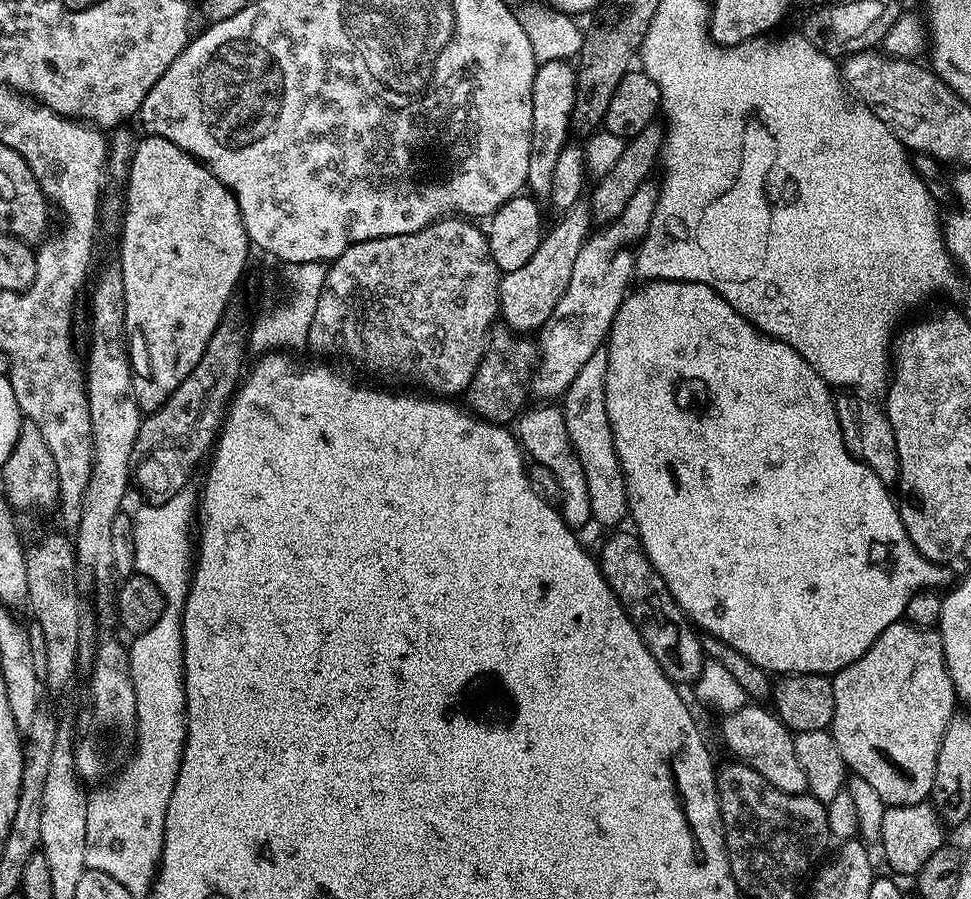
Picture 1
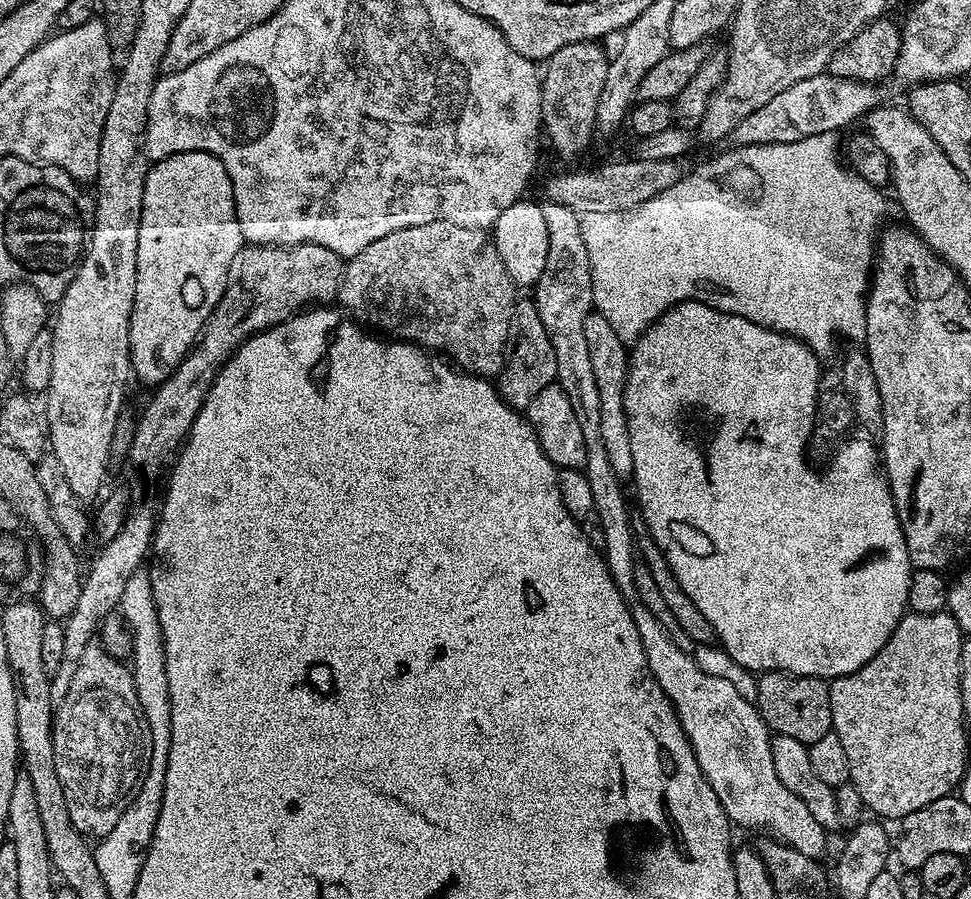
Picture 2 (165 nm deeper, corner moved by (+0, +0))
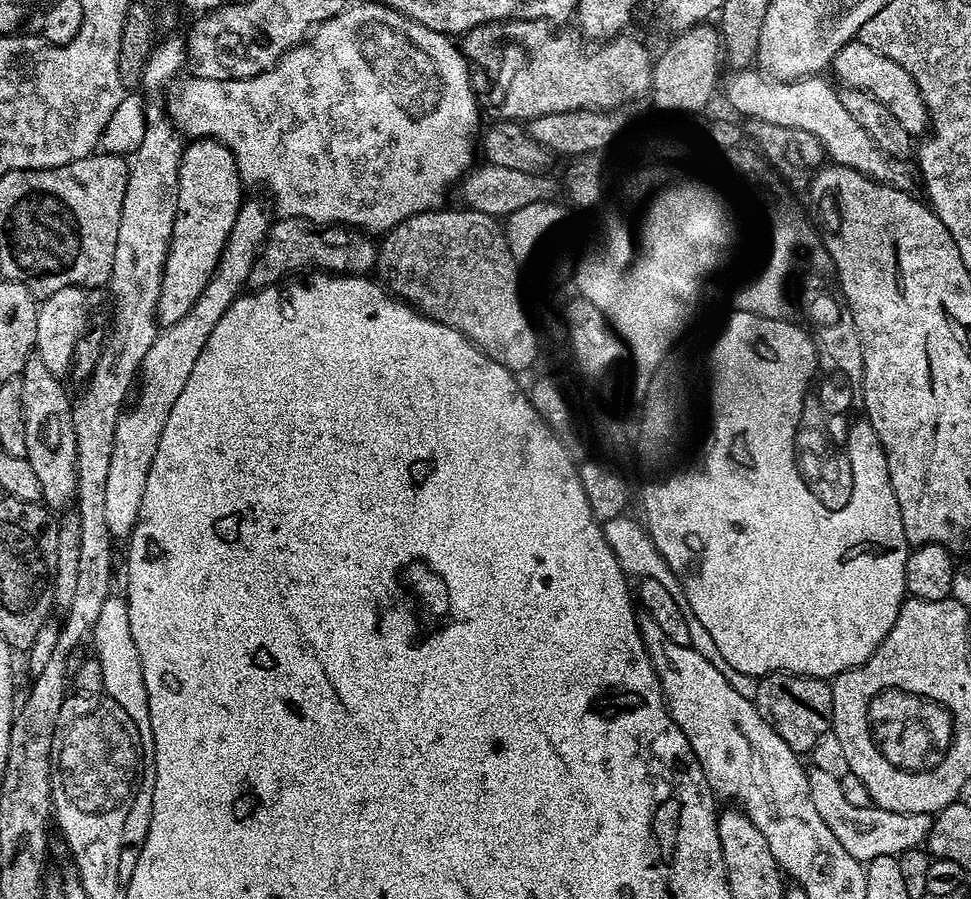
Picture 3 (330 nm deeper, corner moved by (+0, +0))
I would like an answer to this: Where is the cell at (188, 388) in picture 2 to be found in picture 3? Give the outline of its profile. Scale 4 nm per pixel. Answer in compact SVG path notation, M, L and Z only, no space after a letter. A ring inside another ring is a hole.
M280 218L277 221L269 227L264 247L248 274L248 284L253 289L279 285L280 279L295 268L312 268L308 270L319 270L324 274L368 274L376 267L377 241L363 230L328 226L321 231L313 221L303 218Z

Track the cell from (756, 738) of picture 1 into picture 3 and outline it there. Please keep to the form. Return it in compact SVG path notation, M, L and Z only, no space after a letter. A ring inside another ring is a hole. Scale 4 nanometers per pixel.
M814 767L807 769L810 799L818 809L818 815L830 830L834 830L834 838L846 849L850 858L867 862L879 856L900 856L911 848L919 848L927 841L928 831L932 825L932 816L927 812L922 814L902 814L894 810L877 808L875 806L854 806L846 802L842 795L840 777L834 774L825 774Z

